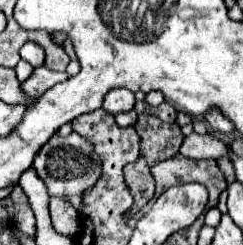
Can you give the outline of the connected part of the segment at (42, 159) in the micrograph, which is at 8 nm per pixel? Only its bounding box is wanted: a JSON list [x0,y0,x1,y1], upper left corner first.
[34,131,102,197]

